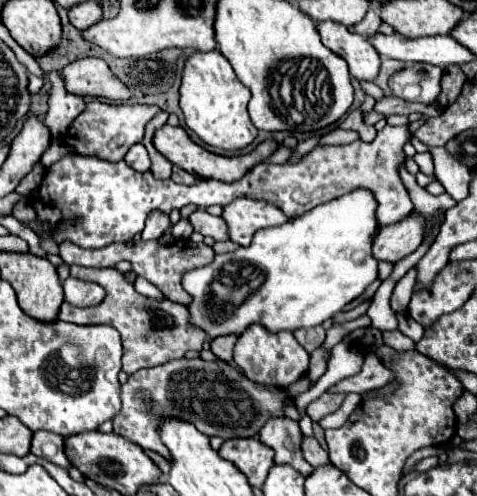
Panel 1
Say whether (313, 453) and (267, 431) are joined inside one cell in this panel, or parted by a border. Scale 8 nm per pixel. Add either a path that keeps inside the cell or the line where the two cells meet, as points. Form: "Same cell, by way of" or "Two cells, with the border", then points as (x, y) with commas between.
Two cells, with the border (303, 436), (301, 438), (300, 443), (302, 455), (304, 456), (304, 459), (306, 459), (306, 461), (310, 465), (312, 465), (312, 467), (315, 468)

